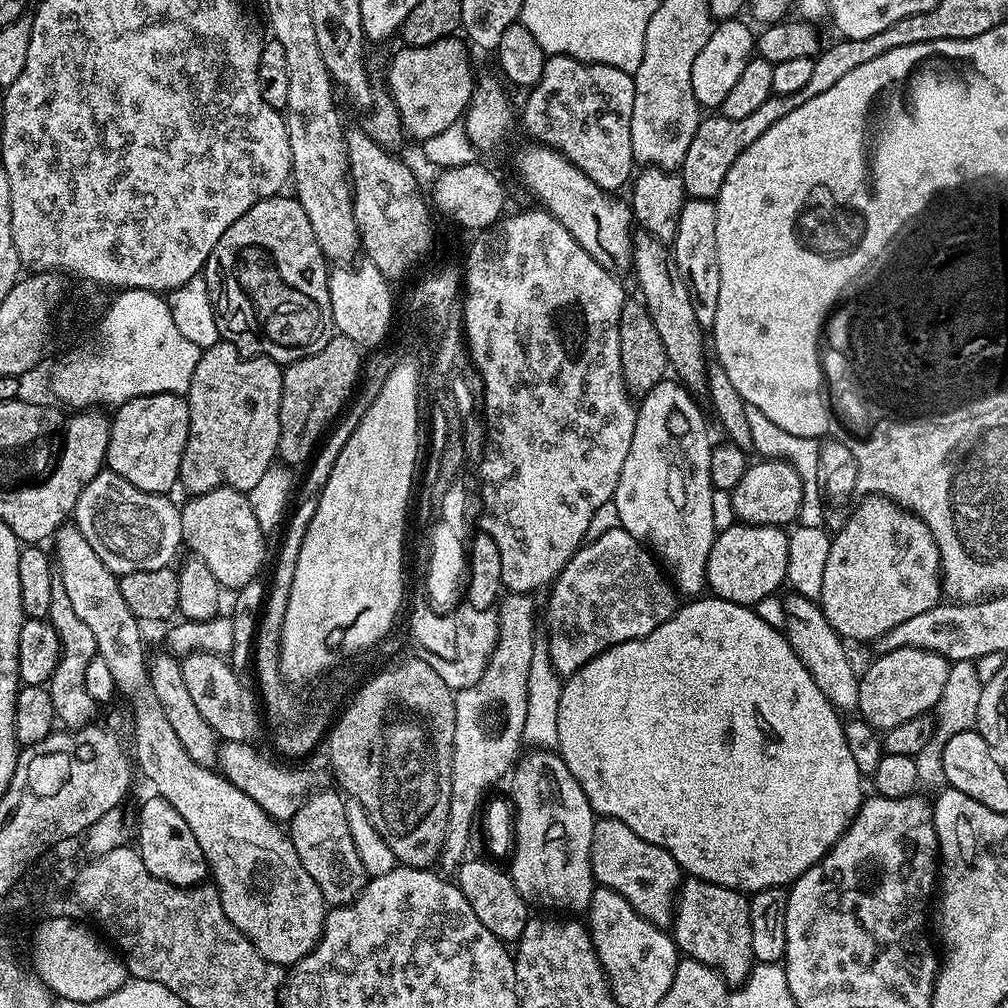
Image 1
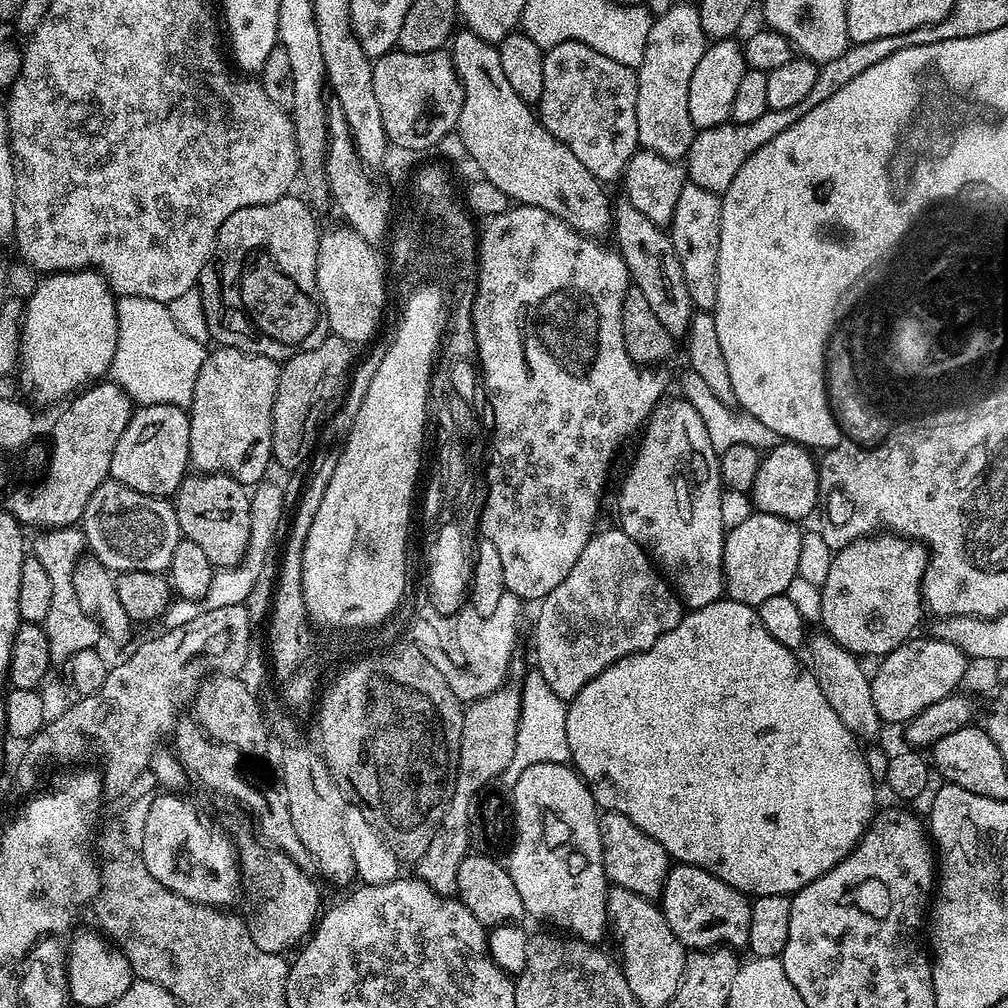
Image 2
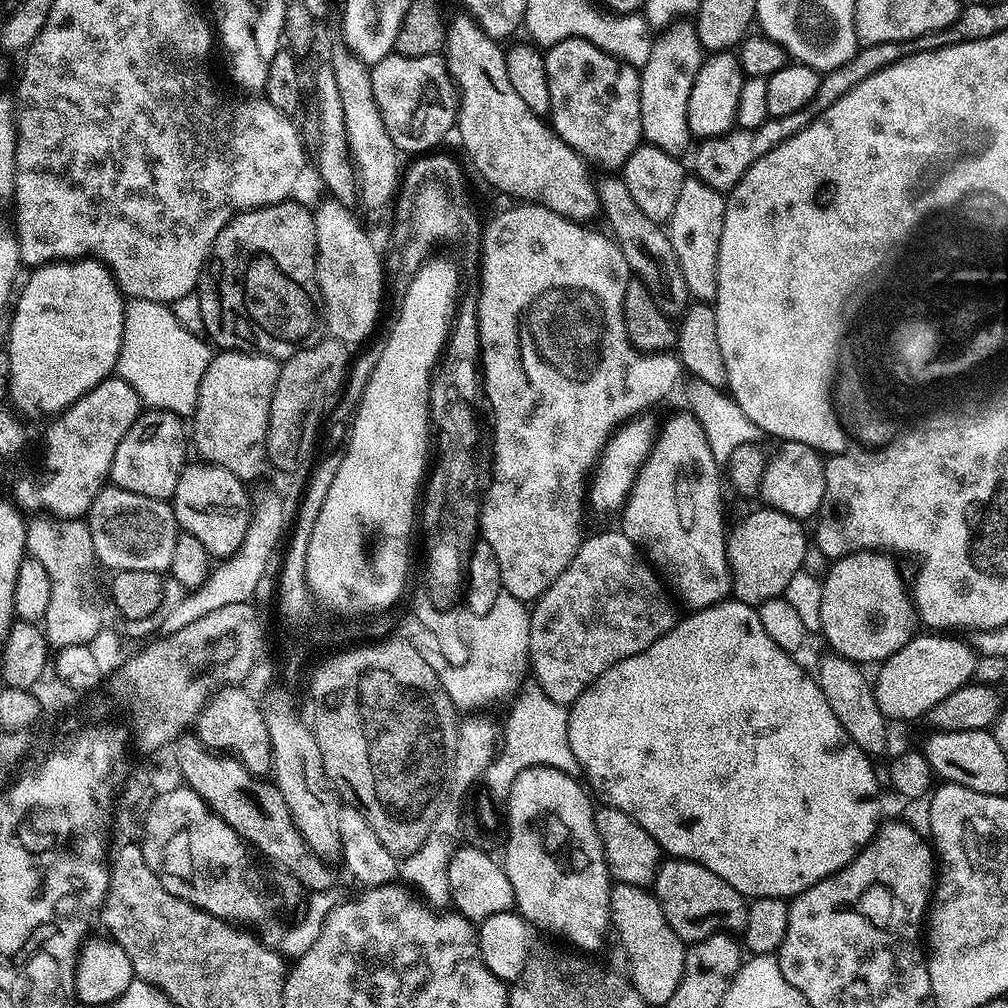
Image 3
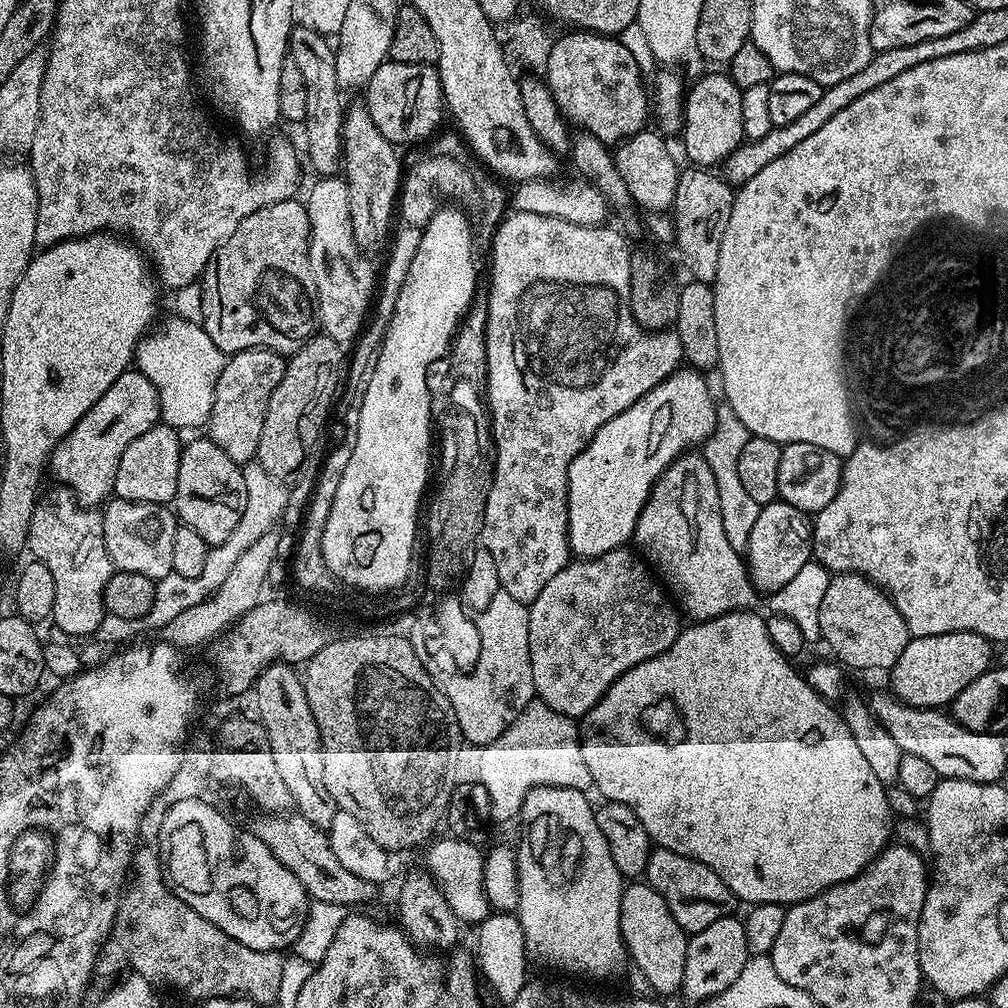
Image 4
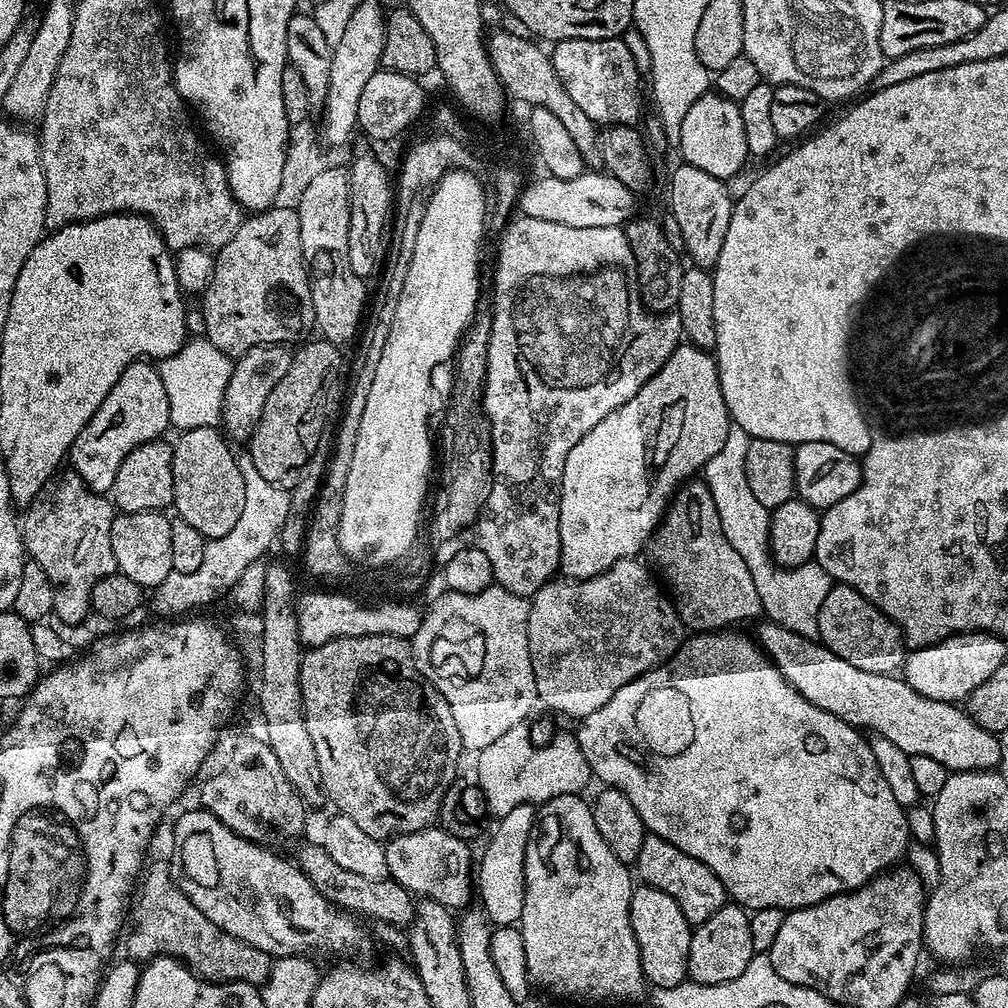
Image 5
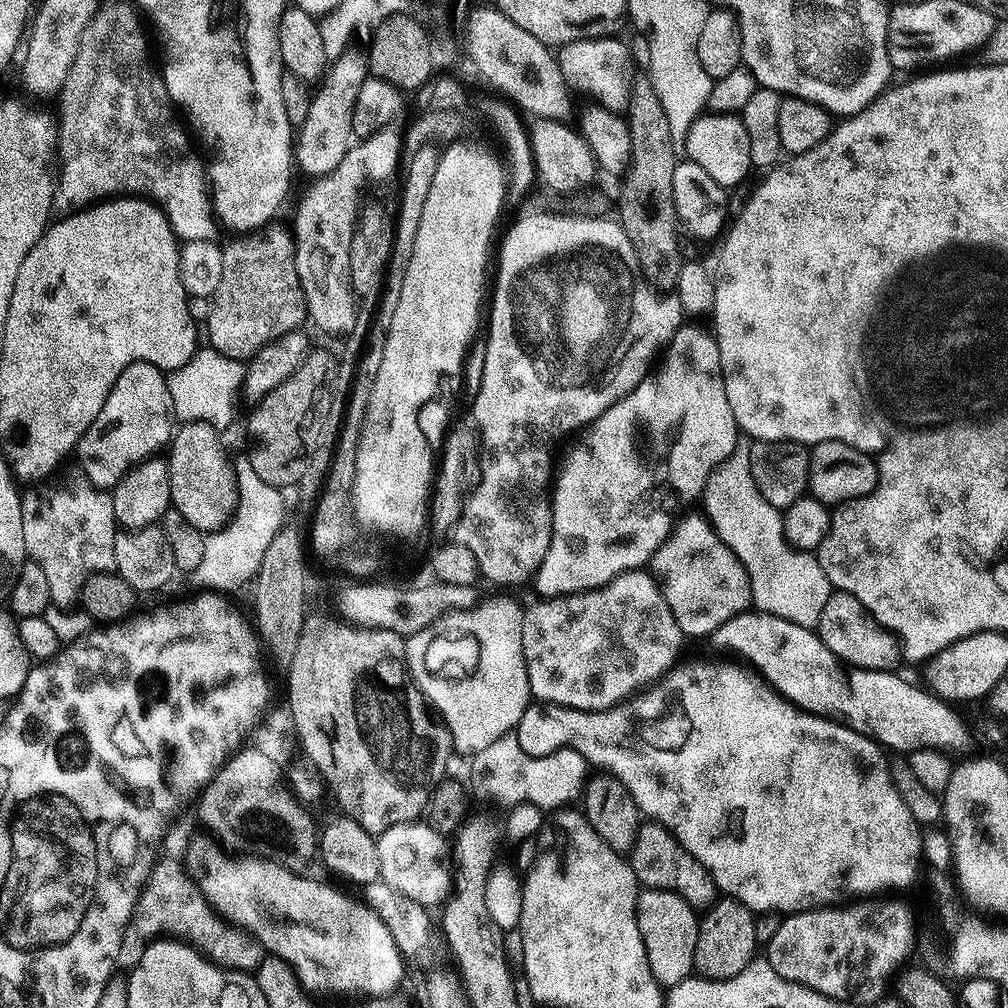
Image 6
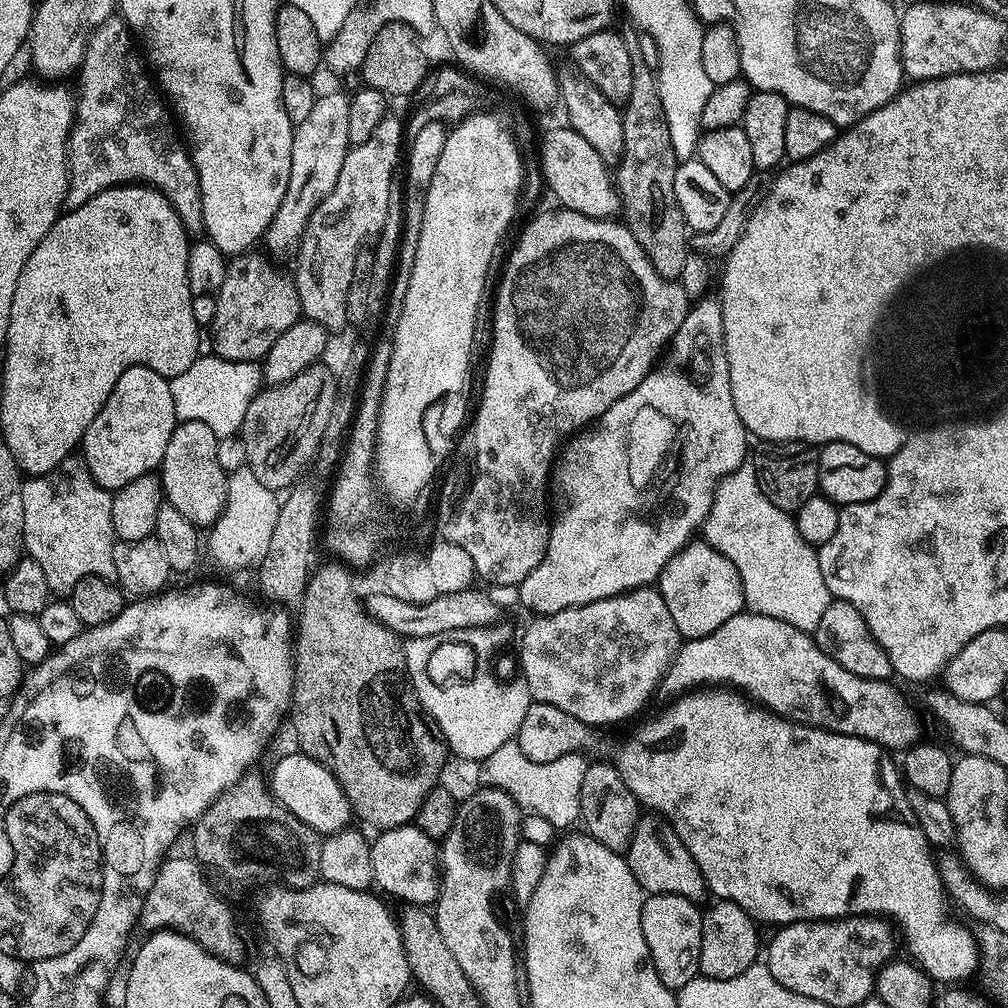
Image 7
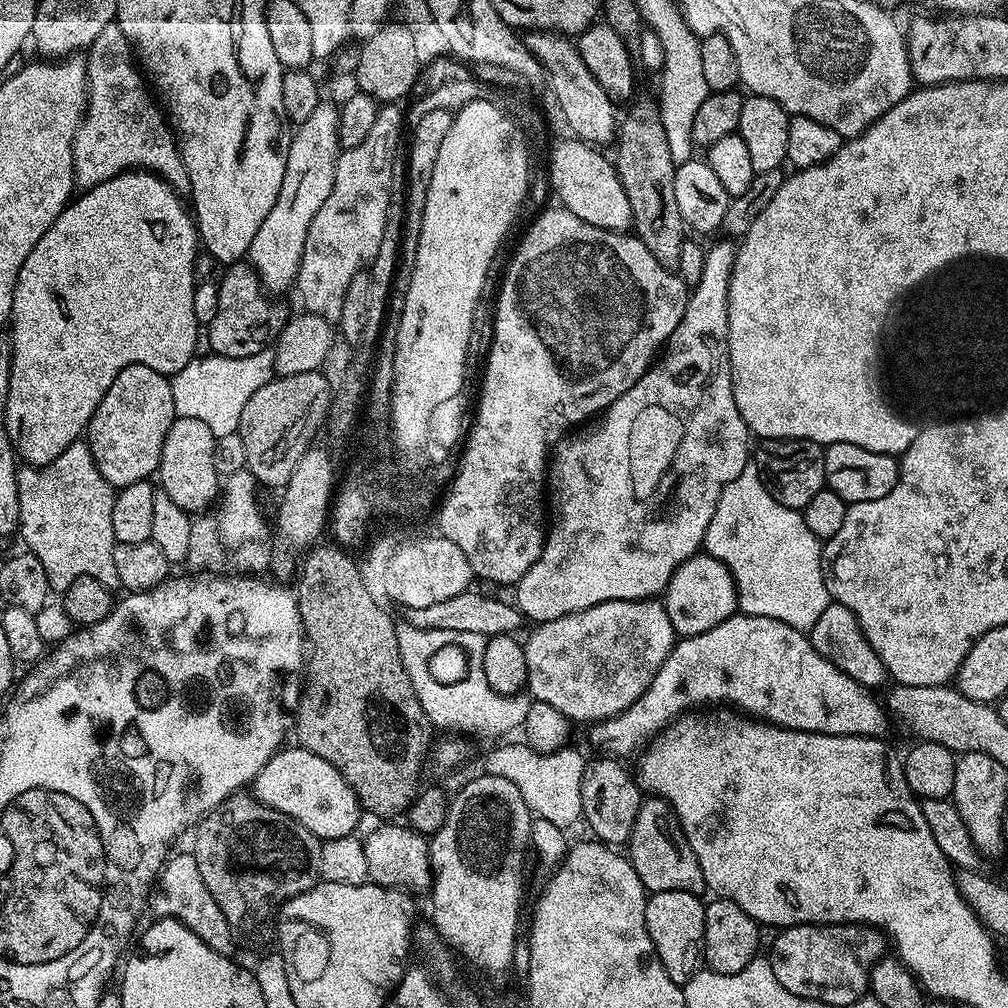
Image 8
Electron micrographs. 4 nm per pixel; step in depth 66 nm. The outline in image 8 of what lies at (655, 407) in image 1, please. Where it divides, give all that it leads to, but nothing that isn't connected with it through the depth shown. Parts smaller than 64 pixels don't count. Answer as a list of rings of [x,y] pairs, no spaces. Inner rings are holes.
[[[697,554],[682,562],[668,580],[668,587],[662,596],[664,609],[668,611],[670,622],[677,637],[706,634],[714,626],[726,622],[737,615],[736,583],[730,570],[718,558],[707,554]]]

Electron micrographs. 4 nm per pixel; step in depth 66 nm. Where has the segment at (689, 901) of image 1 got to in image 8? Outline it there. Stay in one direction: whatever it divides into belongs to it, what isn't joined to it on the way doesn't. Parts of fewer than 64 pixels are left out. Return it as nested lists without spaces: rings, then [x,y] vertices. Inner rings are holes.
[[[648,798],[641,803],[634,830],[626,845],[626,855],[634,866],[644,891],[649,894],[678,890],[700,896],[705,891],[702,866],[694,850],[690,850],[680,825],[676,823],[672,808],[662,798]]]

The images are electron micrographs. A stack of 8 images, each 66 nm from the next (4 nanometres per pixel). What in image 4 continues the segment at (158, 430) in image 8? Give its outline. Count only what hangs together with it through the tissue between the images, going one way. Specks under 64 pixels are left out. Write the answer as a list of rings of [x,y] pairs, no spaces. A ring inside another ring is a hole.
[[[139,370],[123,372],[114,382],[114,386],[110,386],[110,390],[106,390],[106,394],[102,394],[102,398],[98,398],[98,402],[94,402],[94,406],[90,406],[90,410],[86,410],[80,421],[58,442],[50,457],[50,472],[60,479],[57,481],[63,487],[74,493],[77,504],[103,505],[113,495],[112,487],[114,478],[118,474],[118,462],[126,446],[130,446],[134,438],[146,434],[146,430],[150,430],[155,424],[161,423],[161,420],[160,399],[150,378],[146,378]]]

